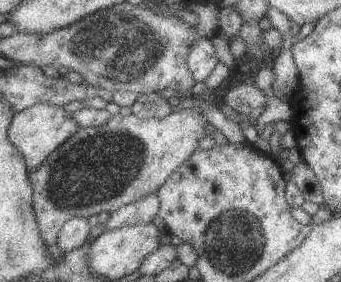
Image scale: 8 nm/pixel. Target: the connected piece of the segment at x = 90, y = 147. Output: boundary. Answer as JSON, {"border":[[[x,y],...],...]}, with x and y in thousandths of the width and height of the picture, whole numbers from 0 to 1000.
{"border":[[[531,383],[513,387],[507,401],[499,401],[490,415],[481,418],[437,418],[437,422],[408,422],[396,404],[378,411],[361,411],[358,404],[340,397],[328,387],[328,411],[323,426],[299,447],[282,454],[232,454],[226,472],[217,472],[191,507],[182,507],[132,571],[100,603],[82,610],[82,624],[94,656],[97,691],[94,691],[94,723],[100,734],[100,752],[111,784],[111,809],[120,830],[120,840],[129,848],[135,872],[141,876],[141,901],[155,922],[173,922],[185,904],[188,890],[170,872],[170,826],[179,819],[179,805],[191,787],[199,787],[202,777],[238,766],[258,777],[273,777],[284,759],[308,748],[308,755],[331,755],[343,748],[352,734],[370,730],[384,716],[408,713],[411,706],[428,702],[457,677],[490,642],[490,631],[510,610],[525,599],[548,571],[548,560],[578,528],[584,500],[601,486],[601,443],[610,429],[598,411],[589,383]]]}

